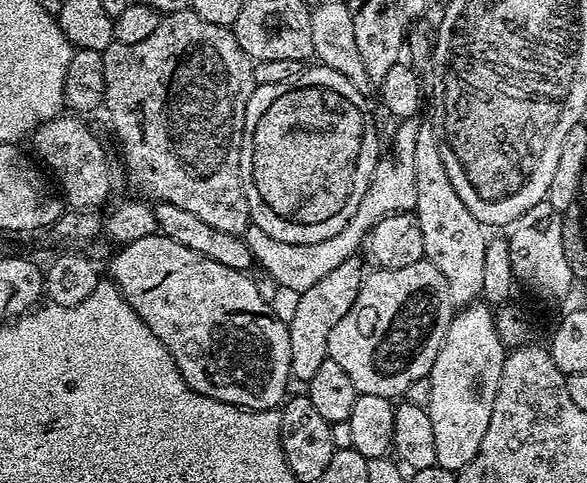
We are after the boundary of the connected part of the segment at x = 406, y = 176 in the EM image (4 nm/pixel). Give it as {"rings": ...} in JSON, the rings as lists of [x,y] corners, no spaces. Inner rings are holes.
{"rings":[[[406,118],[399,123],[396,135],[392,138],[392,146],[396,149],[393,158],[381,157],[376,163],[376,171],[368,185],[366,196],[362,196],[354,216],[342,228],[342,232],[334,232],[330,240],[322,240],[318,244],[286,244],[282,240],[274,240],[274,236],[266,236],[262,228],[249,225],[242,237],[250,248],[252,261],[257,267],[261,266],[274,281],[288,290],[299,292],[318,284],[322,276],[334,272],[342,260],[357,257],[365,236],[383,220],[392,214],[408,214],[415,211],[418,200],[418,188],[414,178],[414,143],[418,140],[421,123],[416,118]]]}

